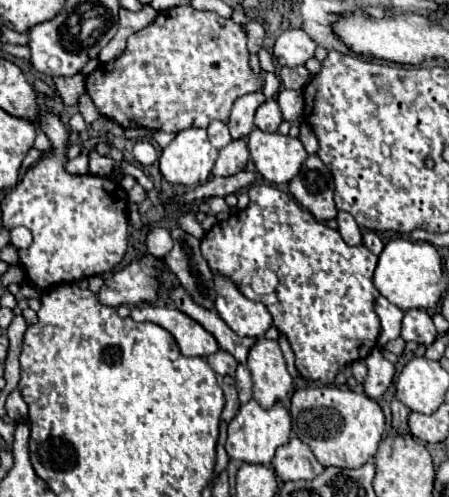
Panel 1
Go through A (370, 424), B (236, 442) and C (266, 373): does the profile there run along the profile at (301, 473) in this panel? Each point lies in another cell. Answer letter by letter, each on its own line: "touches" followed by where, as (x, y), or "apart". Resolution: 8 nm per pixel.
A: touches (311, 450)
B: touches (278, 448)
C: apart

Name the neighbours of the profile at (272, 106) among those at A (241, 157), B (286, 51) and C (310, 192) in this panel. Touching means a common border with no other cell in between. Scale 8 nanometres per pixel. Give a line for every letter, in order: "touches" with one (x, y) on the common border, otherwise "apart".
A: apart
B: apart
C: apart

